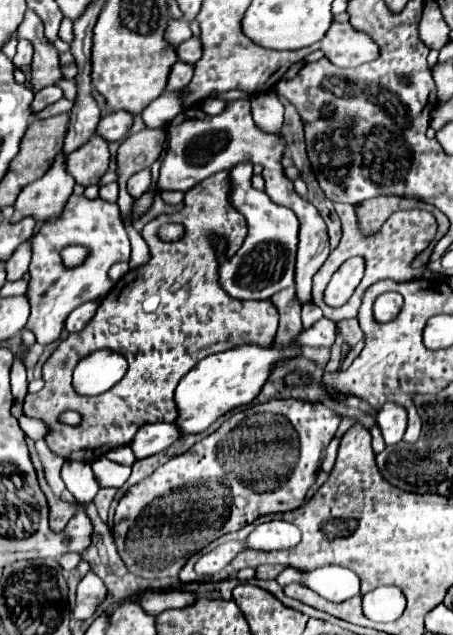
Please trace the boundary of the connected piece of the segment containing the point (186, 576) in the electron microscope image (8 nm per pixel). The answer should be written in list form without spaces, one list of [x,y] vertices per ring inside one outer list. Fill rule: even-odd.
[[[199,552],[194,554],[188,561],[187,565],[181,570],[181,574],[179,574],[179,580],[181,582],[195,582],[197,580],[197,574],[194,571],[193,563],[197,563],[199,560]]]

